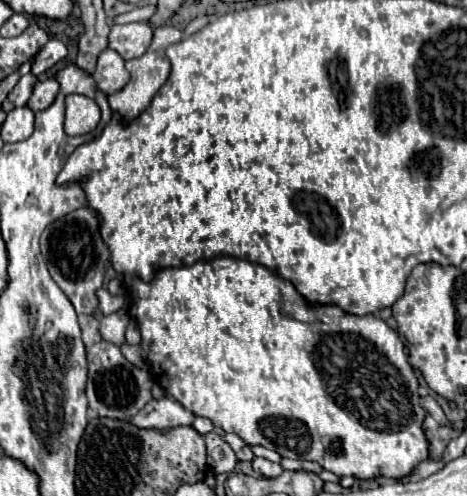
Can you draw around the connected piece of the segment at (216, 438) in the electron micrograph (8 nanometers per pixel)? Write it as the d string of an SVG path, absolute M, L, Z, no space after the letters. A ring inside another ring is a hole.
M207 433L205 435L205 443L207 443L207 469L213 475L219 473L231 473L237 465L237 457L233 453L233 449L223 441L221 445L221 433Z

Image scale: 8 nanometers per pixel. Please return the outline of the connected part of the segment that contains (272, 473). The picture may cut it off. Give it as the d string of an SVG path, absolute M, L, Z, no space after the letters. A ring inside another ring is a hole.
M255 457L255 459L251 461L251 465L253 465L253 471L255 471L257 475L261 475L261 477L277 477L277 475L281 475L281 471L283 471L283 467L281 467L279 463L271 463L271 461L261 459L261 457Z

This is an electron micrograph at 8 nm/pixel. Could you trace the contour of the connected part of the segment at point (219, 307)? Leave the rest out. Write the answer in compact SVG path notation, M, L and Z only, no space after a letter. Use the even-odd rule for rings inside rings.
M227 255L199 261L191 267L157 269L151 281L131 277L129 297L131 297L129 313L137 321L139 331L143 329L141 347L147 355L153 379L169 397L177 399L183 407L189 407L189 411L193 411L195 415L211 419L217 429L223 429L225 433L237 433L247 445L261 445L265 449L277 451L283 457L317 461L323 469L333 471L339 477L353 475L357 479L377 479L377 477L401 479L429 457L429 445L421 427L425 419L425 409L419 405L419 393L417 393L419 383L405 355L403 341L383 319L373 315L365 317L351 315L339 309L337 305L321 305L321 303L309 305L309 301L293 287L293 283L279 277L275 271L259 263Z

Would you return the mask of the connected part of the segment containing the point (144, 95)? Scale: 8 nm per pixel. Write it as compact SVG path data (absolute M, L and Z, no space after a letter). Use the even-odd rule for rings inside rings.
M173 25L157 27L153 31L153 41L151 41L149 49L145 51L145 55L127 61L125 67L127 67L127 71L131 75L131 81L119 93L109 95L109 105L111 105L113 113L119 113L123 123L129 123L129 121L137 119L137 115L141 115L141 111L145 111L145 107L149 107L153 95L159 91L159 87L165 83L165 79L169 77L169 71L171 71L171 63L165 57L165 47L169 47L173 43L179 43L181 39L183 39L183 33L177 27L173 27Z

